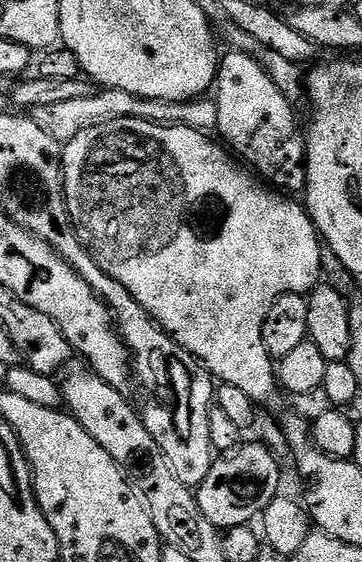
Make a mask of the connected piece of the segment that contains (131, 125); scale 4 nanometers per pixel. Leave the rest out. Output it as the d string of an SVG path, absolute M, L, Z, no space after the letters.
M115 119L79 131L62 147L66 205L72 218L72 227L78 233L82 245L94 257L96 264L107 275L114 277L114 281L118 281L118 285L122 285L122 289L126 289L130 297L134 297L134 301L142 307L149 318L155 321L179 347L200 360L202 366L212 374L213 380L238 385L238 389L244 390L256 404L264 405L264 402L278 391L274 360L266 353L266 345L262 341L264 318L270 305L274 305L278 297L307 296L321 282L325 248L315 225L312 224L312 218L299 202L291 203L288 200L291 198L257 181L215 138L212 138L211 134L189 127L151 123L141 119Z

